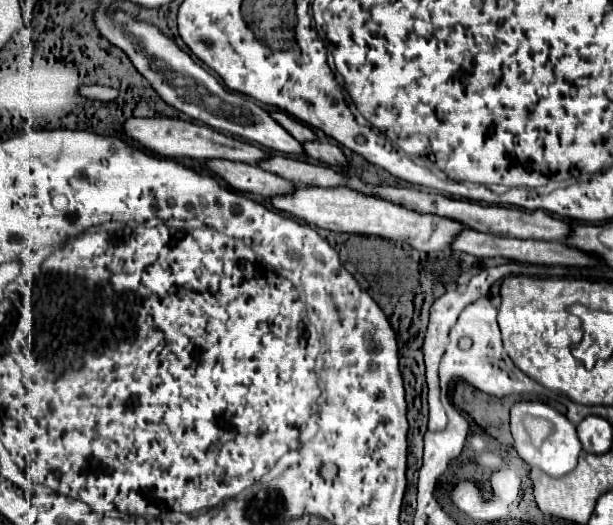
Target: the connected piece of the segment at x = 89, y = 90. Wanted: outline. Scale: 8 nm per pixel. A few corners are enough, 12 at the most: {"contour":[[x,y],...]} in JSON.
{"contour":[[83,86],[79,94],[91,100],[115,100],[115,88]]}

